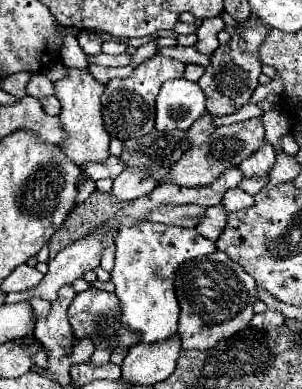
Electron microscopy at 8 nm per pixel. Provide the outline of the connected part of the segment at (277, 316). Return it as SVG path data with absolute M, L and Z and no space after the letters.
M268 308L266 312L262 312L262 314L254 314L254 318L252 318L252 326L254 328L278 328L278 326L282 326L282 322L284 322L284 316L282 316L282 312L276 312L274 308Z

